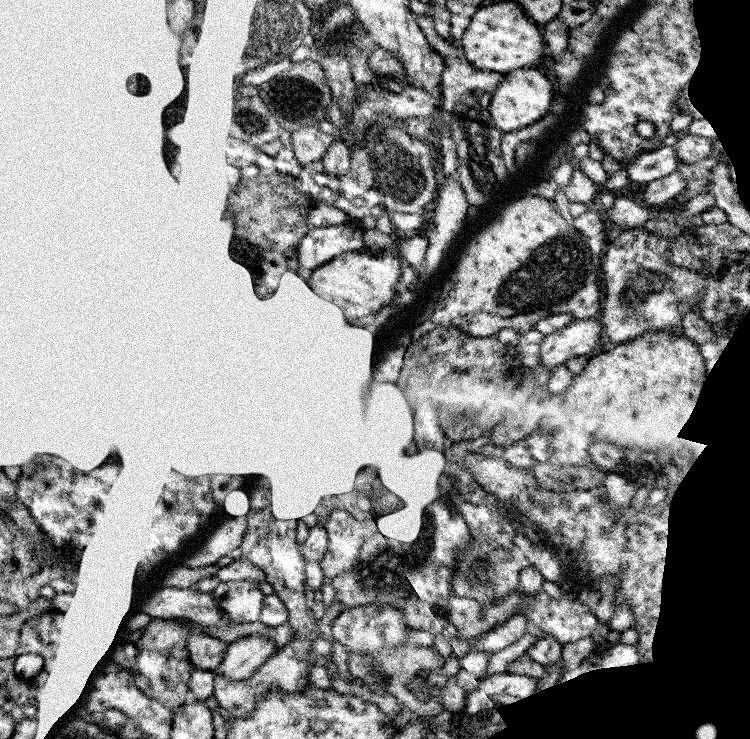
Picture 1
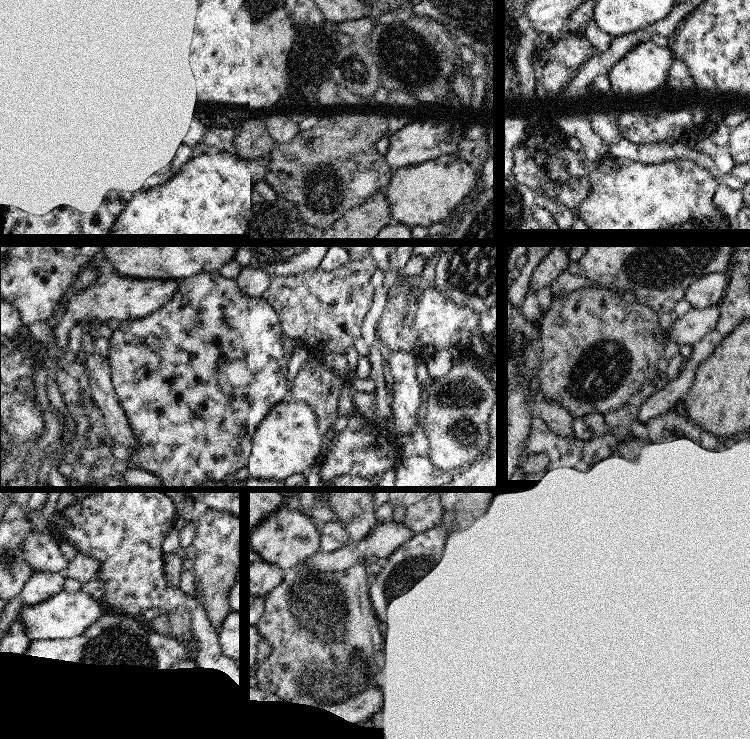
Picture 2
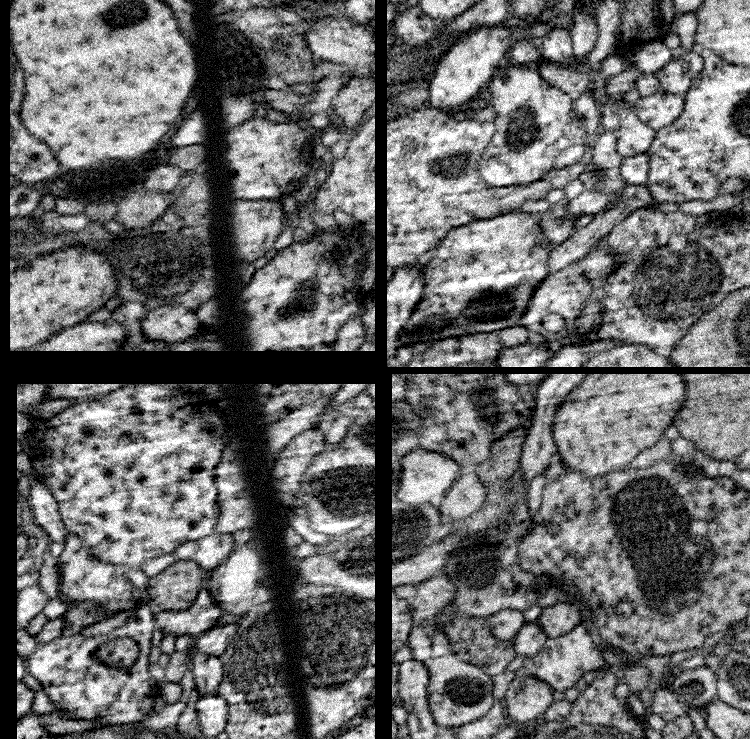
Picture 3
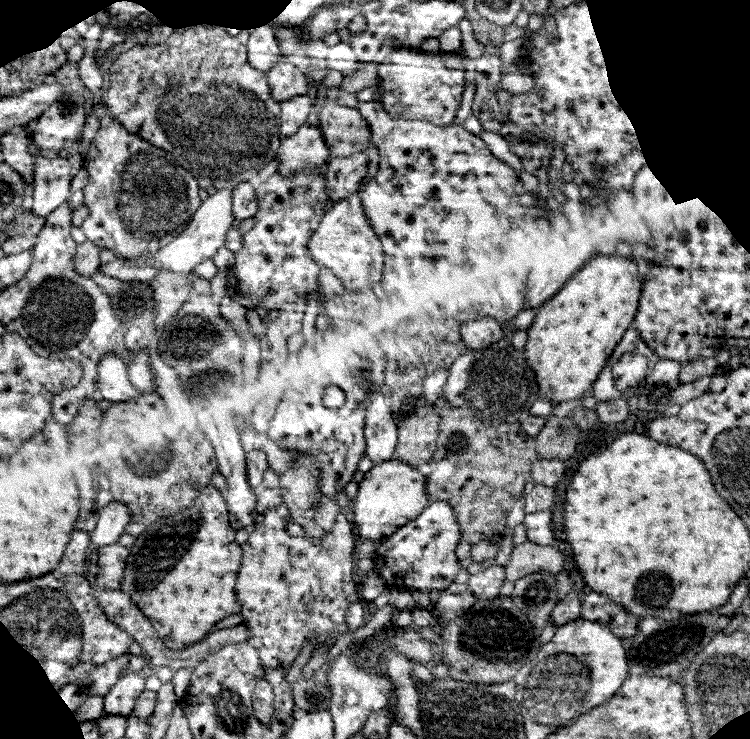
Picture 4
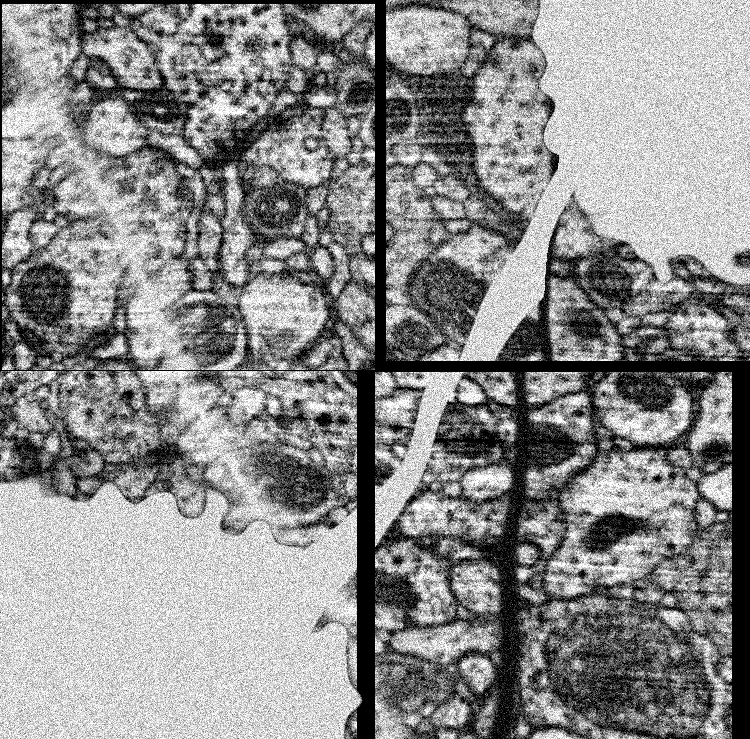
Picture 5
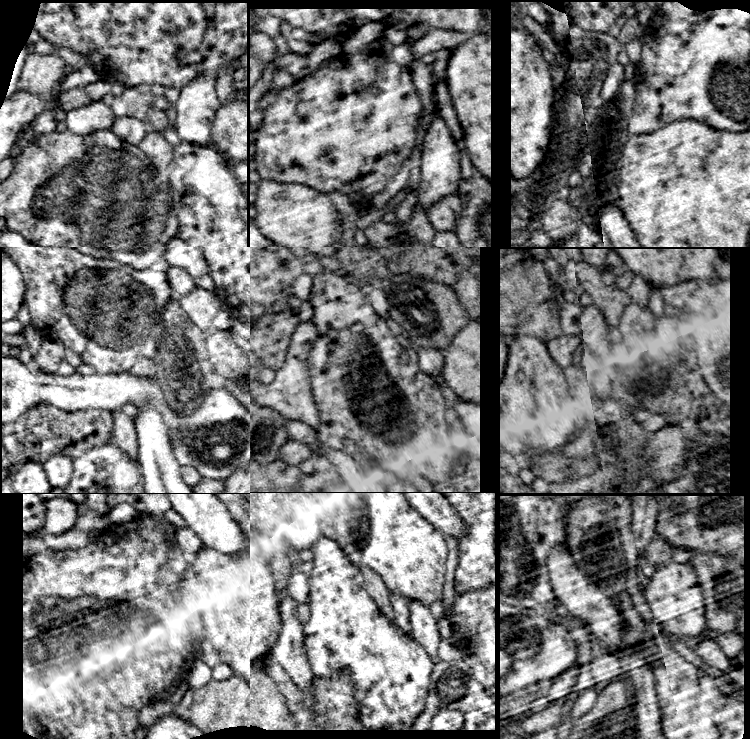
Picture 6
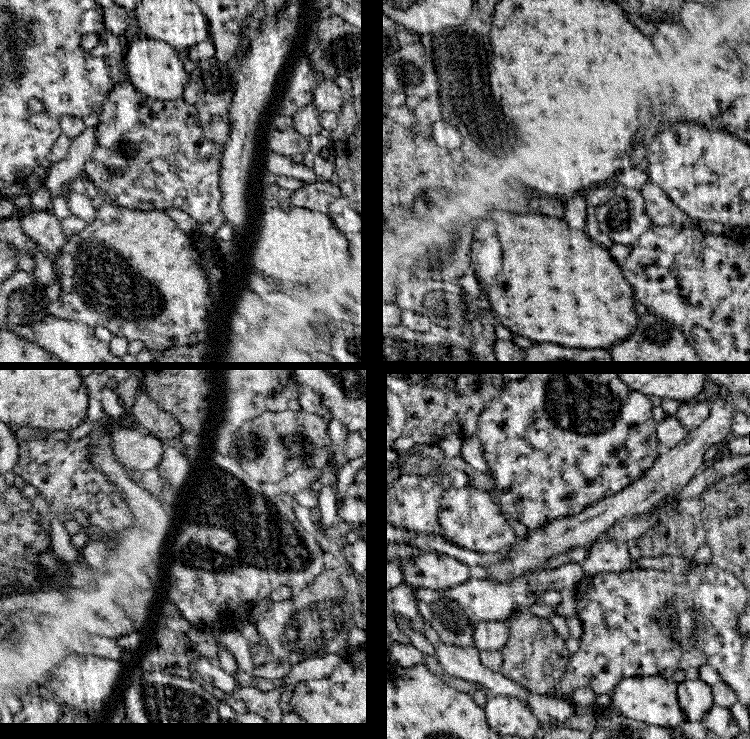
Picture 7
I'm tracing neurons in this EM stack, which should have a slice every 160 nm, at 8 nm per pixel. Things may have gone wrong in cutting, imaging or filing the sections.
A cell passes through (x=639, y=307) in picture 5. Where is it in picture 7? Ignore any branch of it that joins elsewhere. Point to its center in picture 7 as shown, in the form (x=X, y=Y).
(x=661, y=211)

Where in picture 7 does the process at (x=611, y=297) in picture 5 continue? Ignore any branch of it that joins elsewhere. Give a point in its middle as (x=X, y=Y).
(x=623, y=219)

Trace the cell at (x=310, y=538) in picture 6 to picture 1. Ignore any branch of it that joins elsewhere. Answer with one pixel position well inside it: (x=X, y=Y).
(x=582, y=336)

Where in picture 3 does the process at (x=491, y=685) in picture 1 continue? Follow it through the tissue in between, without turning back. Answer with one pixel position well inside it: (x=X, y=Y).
(x=413, y=675)

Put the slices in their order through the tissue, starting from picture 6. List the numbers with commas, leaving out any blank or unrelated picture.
6, 3, 4, 2, 1, 7, 5

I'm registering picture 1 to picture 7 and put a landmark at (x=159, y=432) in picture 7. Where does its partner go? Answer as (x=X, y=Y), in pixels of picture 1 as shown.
(x=531, y=424)

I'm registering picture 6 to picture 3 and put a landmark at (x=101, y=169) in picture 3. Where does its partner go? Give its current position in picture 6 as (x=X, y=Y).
(x=614, y=173)

